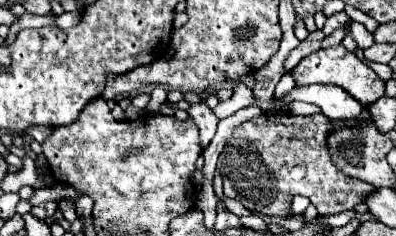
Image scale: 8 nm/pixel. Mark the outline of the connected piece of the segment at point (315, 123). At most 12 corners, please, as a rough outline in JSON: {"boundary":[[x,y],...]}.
{"boundary":[[265,112],[239,126],[217,164],[225,196],[291,216],[321,216],[375,188],[345,176],[323,114]]}

